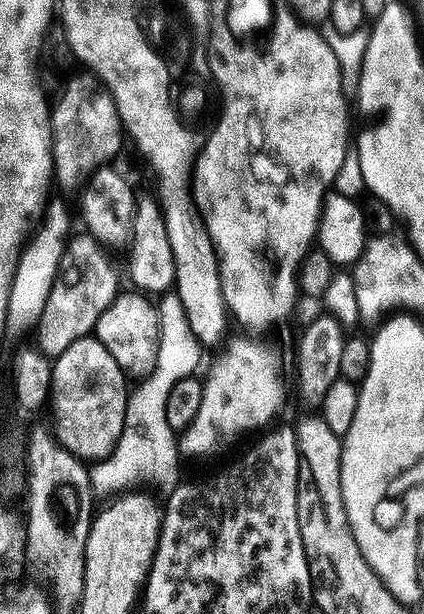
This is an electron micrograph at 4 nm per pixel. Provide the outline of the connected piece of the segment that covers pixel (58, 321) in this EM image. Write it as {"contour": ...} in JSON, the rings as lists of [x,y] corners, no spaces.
{"contour":[[[73,234],[68,239],[50,297],[46,297],[44,312],[36,327],[40,333],[38,347],[45,355],[61,355],[74,345],[74,341],[88,339],[95,332],[98,317],[106,313],[106,305],[116,300],[122,284],[108,255],[111,255],[109,248],[90,234]]]}

